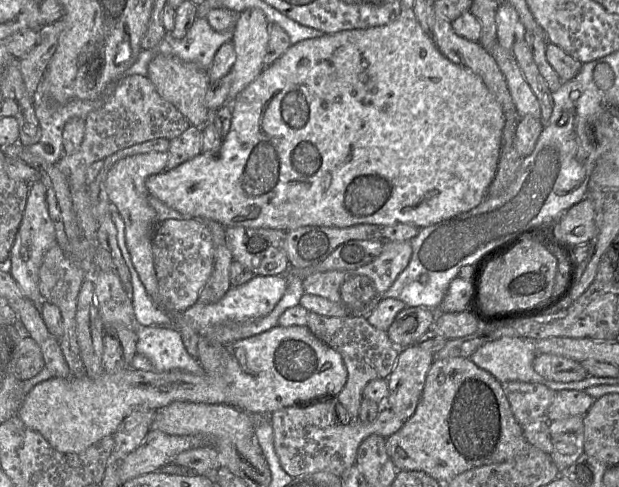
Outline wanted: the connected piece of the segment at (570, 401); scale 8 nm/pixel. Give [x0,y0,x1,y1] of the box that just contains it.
[545,390,596,422]

